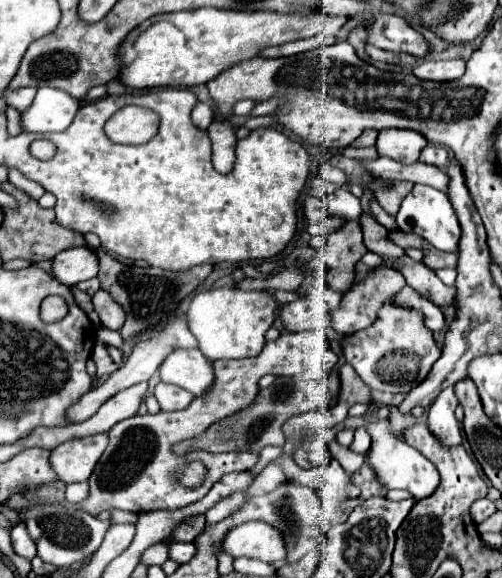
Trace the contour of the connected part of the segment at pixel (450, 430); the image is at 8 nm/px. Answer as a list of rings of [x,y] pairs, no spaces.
[[[449,387],[439,393],[437,401],[433,401],[433,405],[429,407],[429,413],[427,413],[427,425],[429,425],[431,433],[435,437],[439,437],[439,441],[443,445],[449,445],[449,447],[461,443],[459,423],[453,415],[457,405],[459,405],[457,395],[455,395],[453,387]]]

